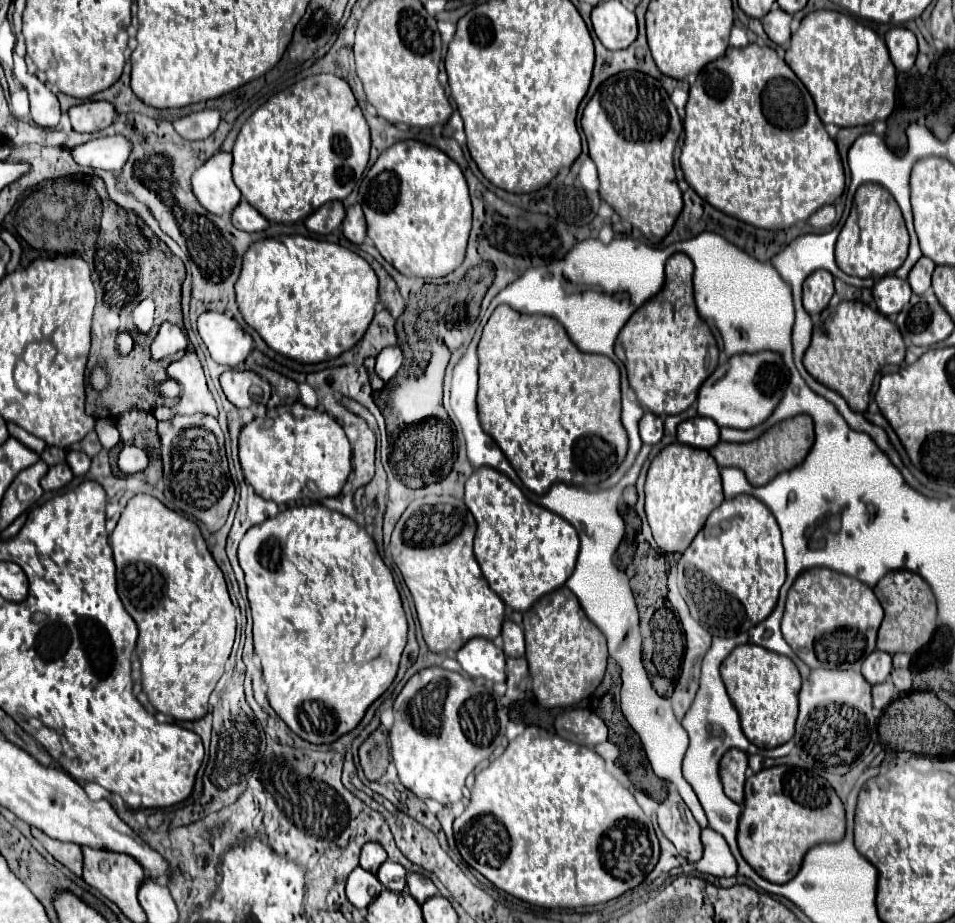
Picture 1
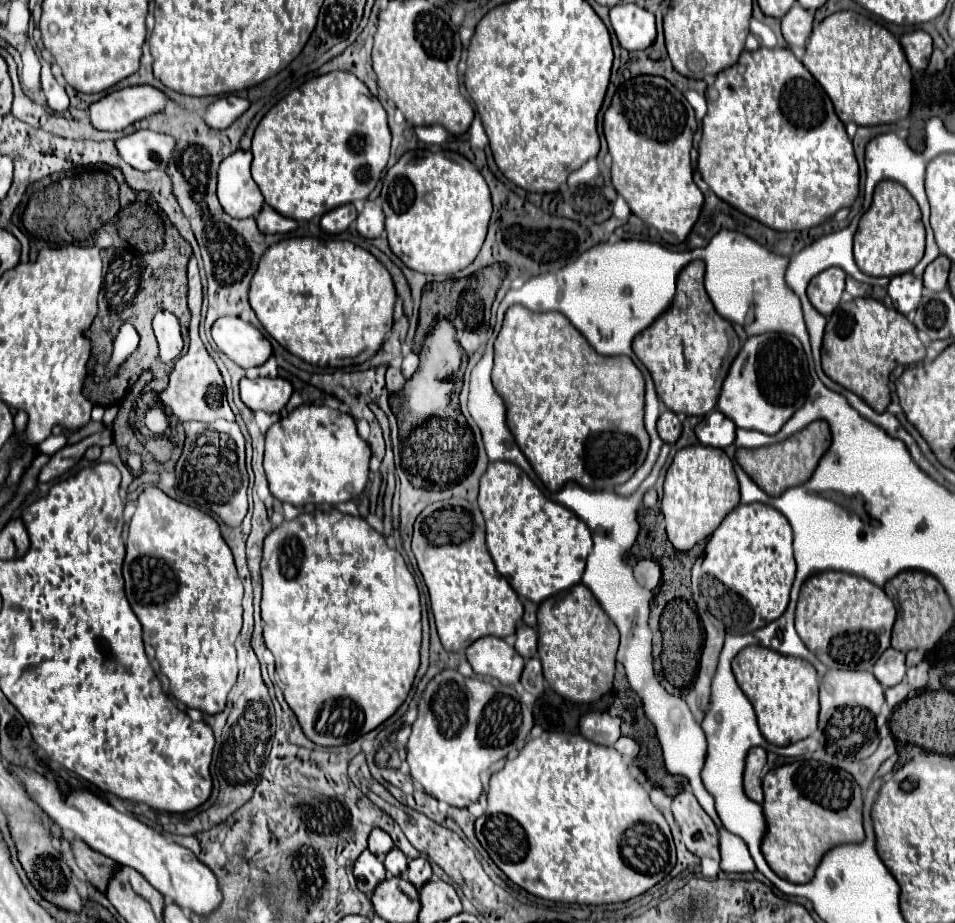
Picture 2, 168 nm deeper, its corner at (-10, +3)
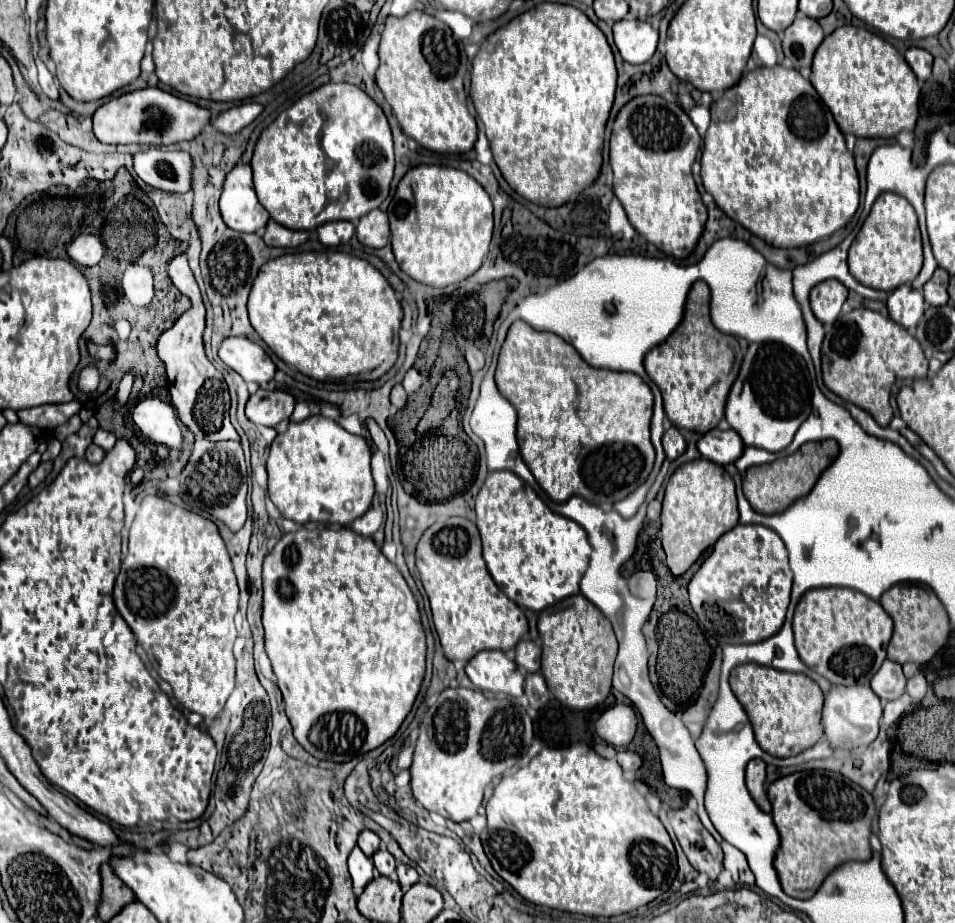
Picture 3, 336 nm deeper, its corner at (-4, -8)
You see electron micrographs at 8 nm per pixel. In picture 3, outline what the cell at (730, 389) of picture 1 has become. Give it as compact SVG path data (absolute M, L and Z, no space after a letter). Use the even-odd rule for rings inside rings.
M752 343L744 355L740 373L728 395L726 421L730 423L730 427L738 431L738 435L742 435L742 441L746 445L760 447L770 453L778 453L792 443L800 423L810 415L810 411L812 411L812 387L810 387L810 375L806 369L806 361L798 353L788 349L786 345Z

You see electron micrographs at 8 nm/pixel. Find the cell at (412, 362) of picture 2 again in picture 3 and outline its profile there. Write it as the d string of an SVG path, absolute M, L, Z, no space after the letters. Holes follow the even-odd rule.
M410 369L410 371L406 373L406 377L404 377L402 385L404 385L406 393L408 393L408 395L412 395L414 391L418 391L418 389L420 389L422 381L424 381L424 379L422 379L422 375L420 375L416 369Z

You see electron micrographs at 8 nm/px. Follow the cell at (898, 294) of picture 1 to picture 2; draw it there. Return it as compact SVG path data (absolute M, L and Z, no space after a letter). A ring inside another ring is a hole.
M910 272L898 274L890 280L888 284L888 296L892 300L892 306L902 312L908 314L912 310L918 308L920 304L920 296L922 296L922 280L912 276Z

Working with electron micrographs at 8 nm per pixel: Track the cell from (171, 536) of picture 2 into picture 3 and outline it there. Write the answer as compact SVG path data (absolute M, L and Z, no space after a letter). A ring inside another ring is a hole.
M148 495L130 527L126 563L122 561L114 585L114 605L146 653L154 655L158 675L170 683L178 703L206 719L214 719L222 711L234 689L236 659L232 647L238 635L234 615L239 610L239 598L232 561L216 523L164 497Z

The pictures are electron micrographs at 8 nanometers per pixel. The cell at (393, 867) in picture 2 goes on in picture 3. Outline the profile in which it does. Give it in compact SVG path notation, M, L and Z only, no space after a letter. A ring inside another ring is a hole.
M378 849L378 851L372 855L372 861L374 861L374 867L378 869L380 875L386 875L386 877L390 877L390 879L396 879L396 875L394 875L396 863L394 863L394 857L392 857L386 849Z

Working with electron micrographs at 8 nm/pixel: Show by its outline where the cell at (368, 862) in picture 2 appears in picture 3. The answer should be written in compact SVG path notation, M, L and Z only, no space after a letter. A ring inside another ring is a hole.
M356 845L348 857L348 869L350 869L350 875L352 875L352 881L354 881L354 893L356 897L364 891L366 883L370 883L370 879L374 879L374 865L372 865L372 859L366 857L362 853L362 849Z

